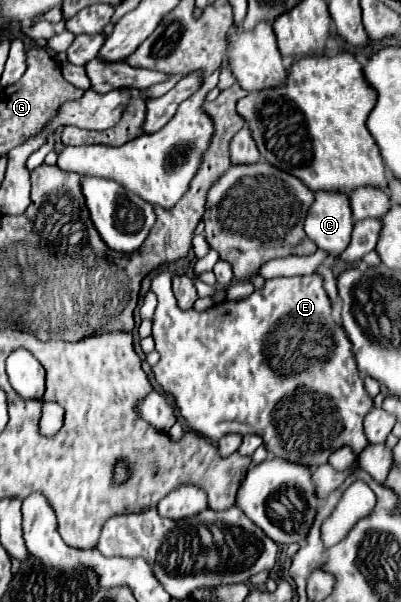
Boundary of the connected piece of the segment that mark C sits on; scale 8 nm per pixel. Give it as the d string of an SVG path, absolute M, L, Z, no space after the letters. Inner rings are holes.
M316 192L316 200L306 216L306 236L324 250L330 258L340 258L340 254L350 244L354 220L350 212L348 196L326 196L326 192Z

